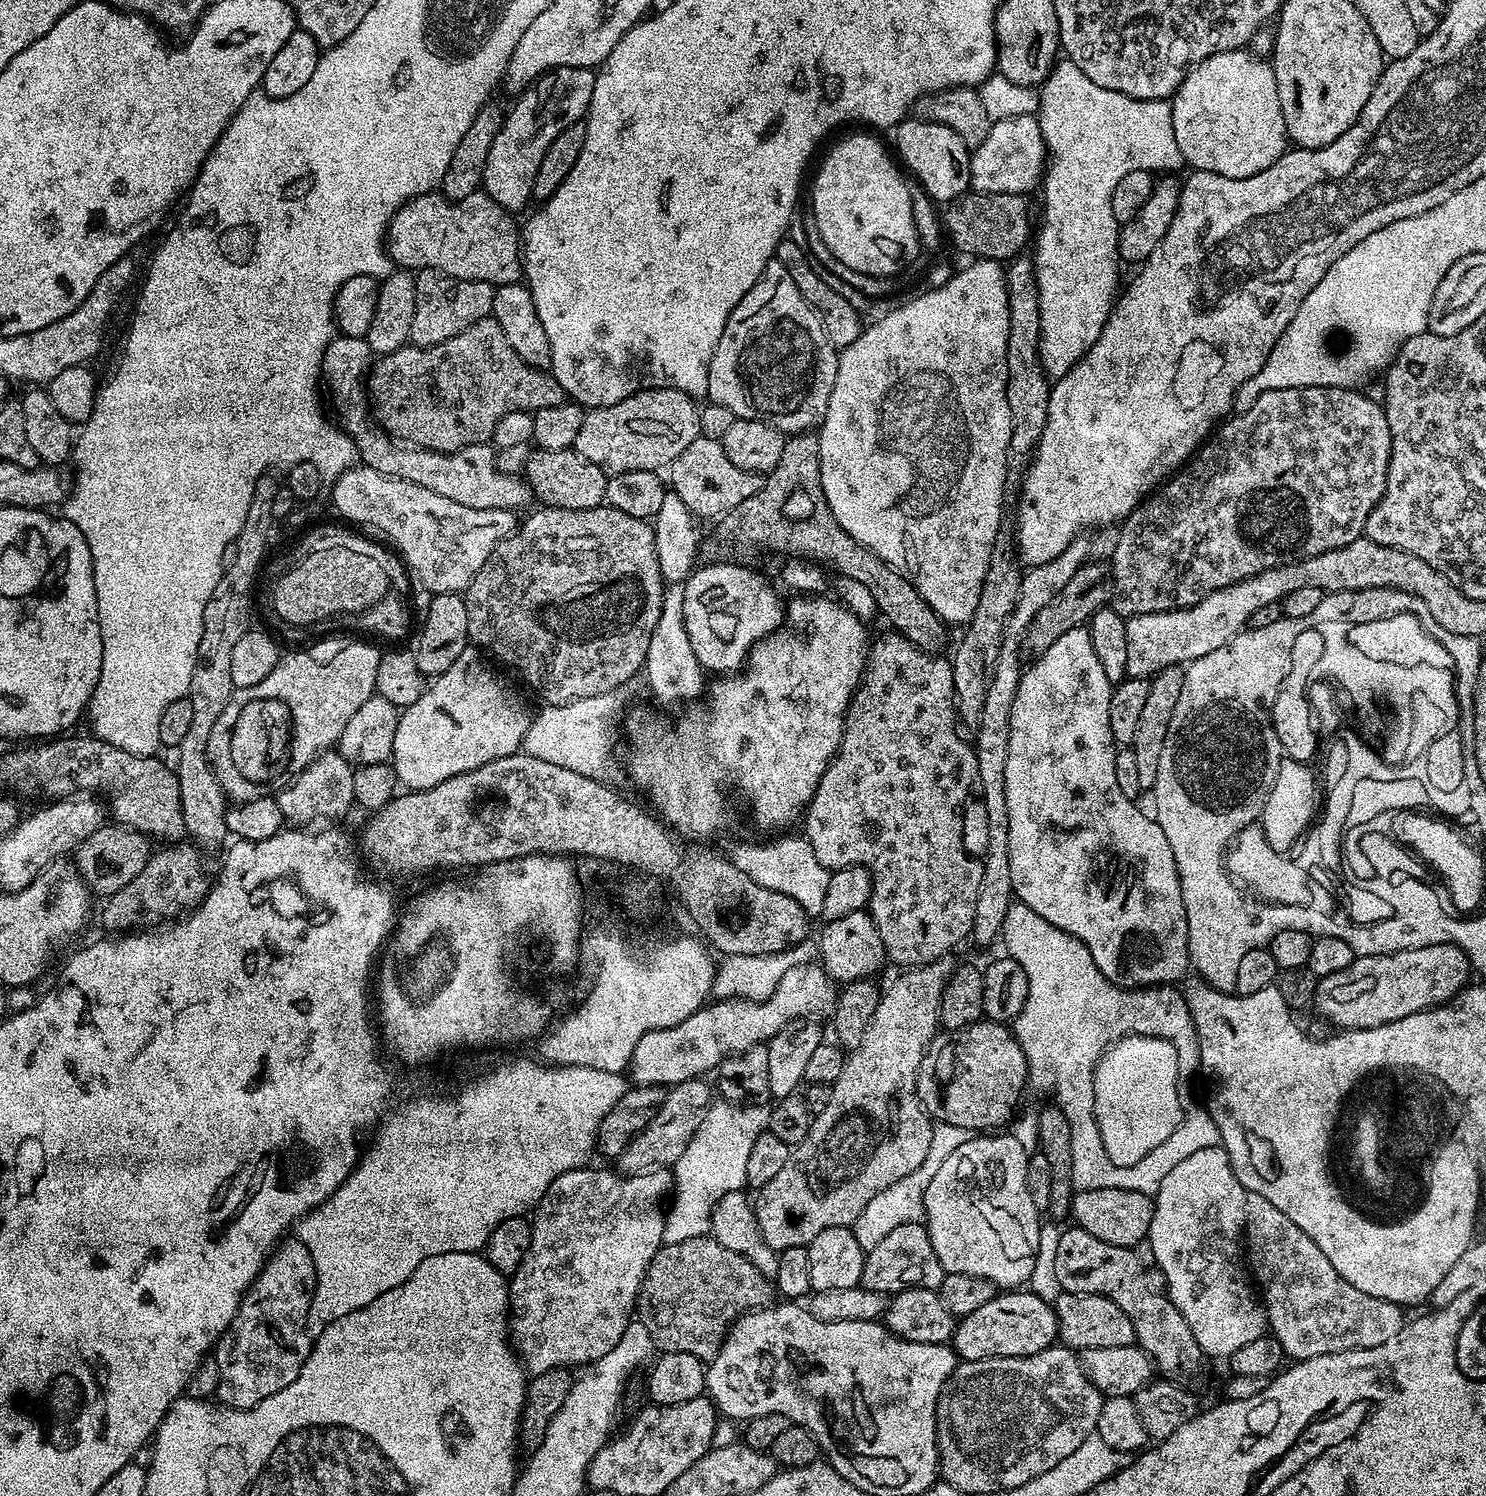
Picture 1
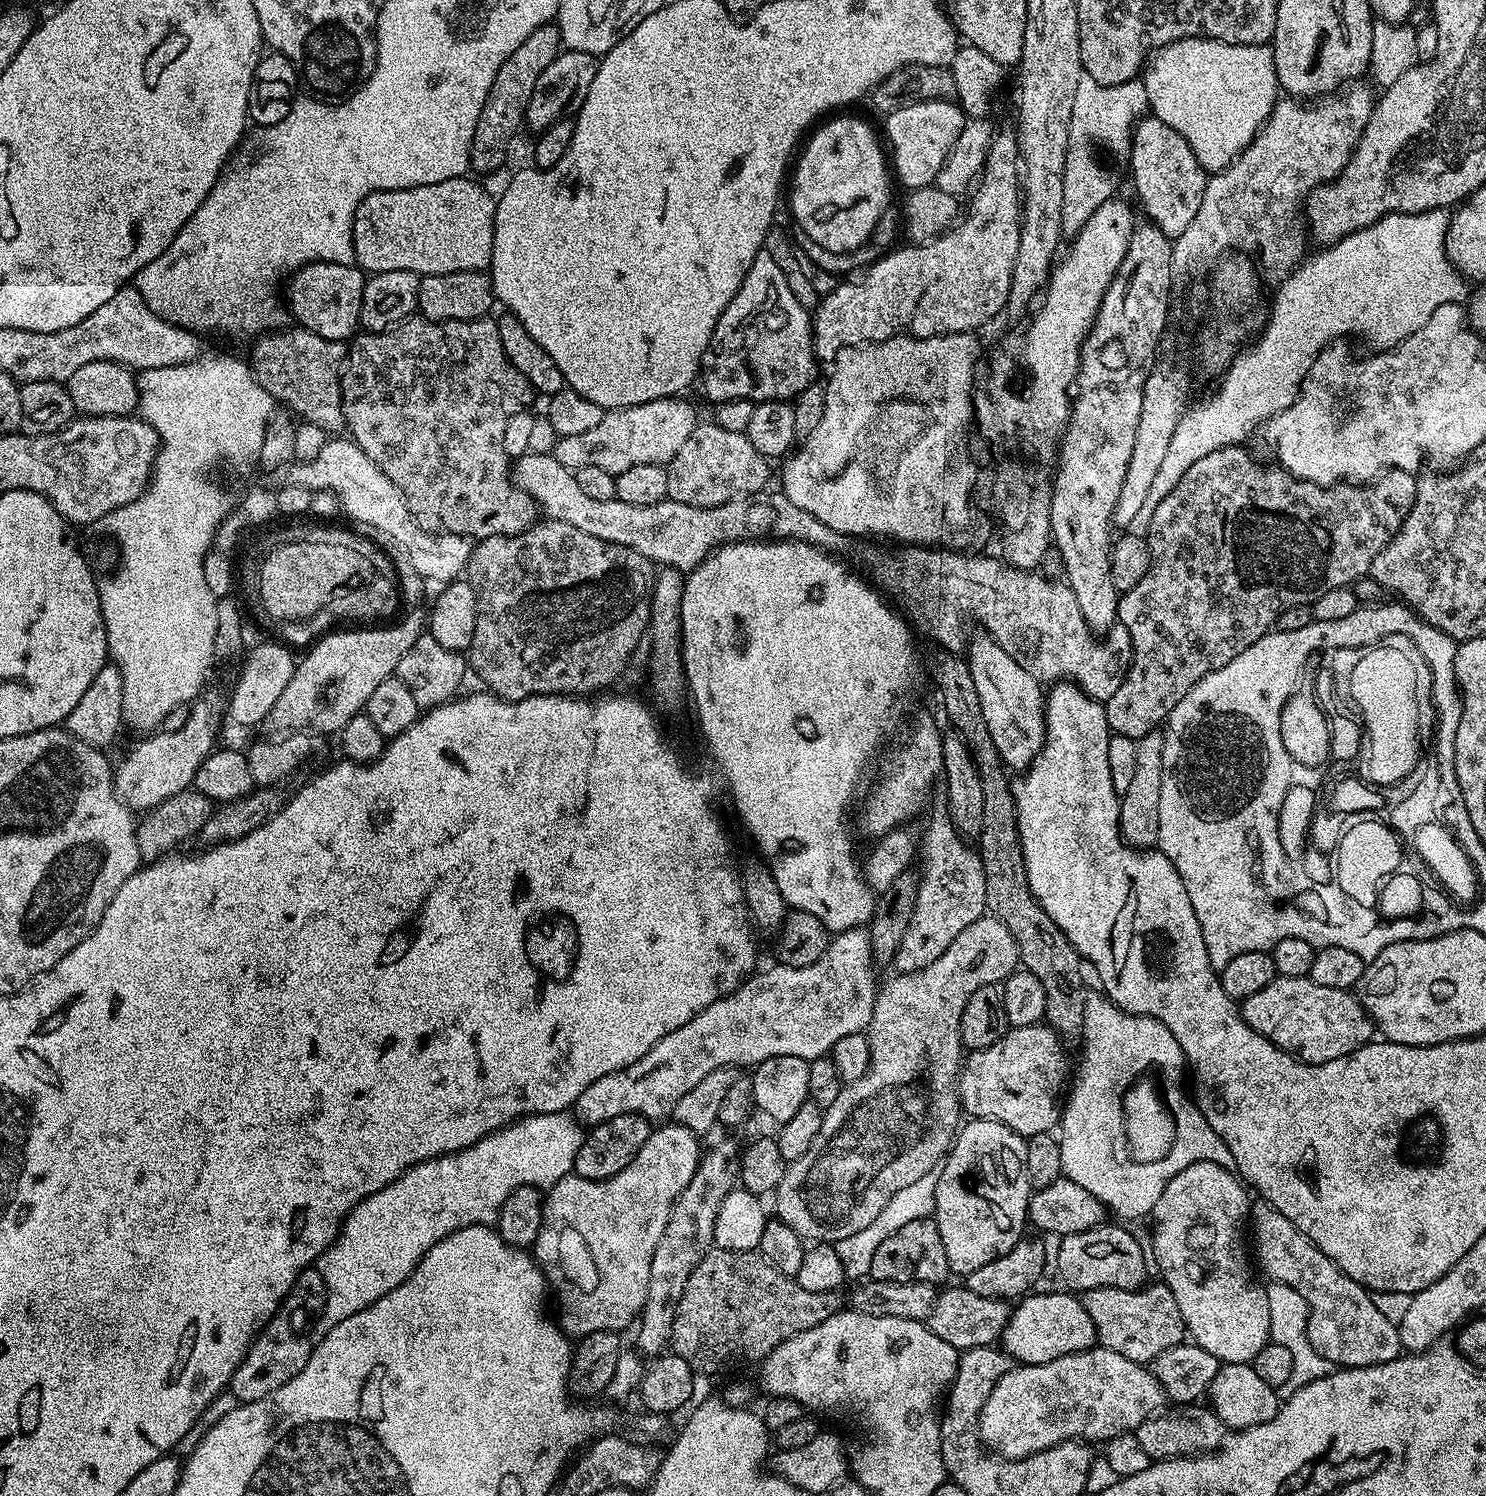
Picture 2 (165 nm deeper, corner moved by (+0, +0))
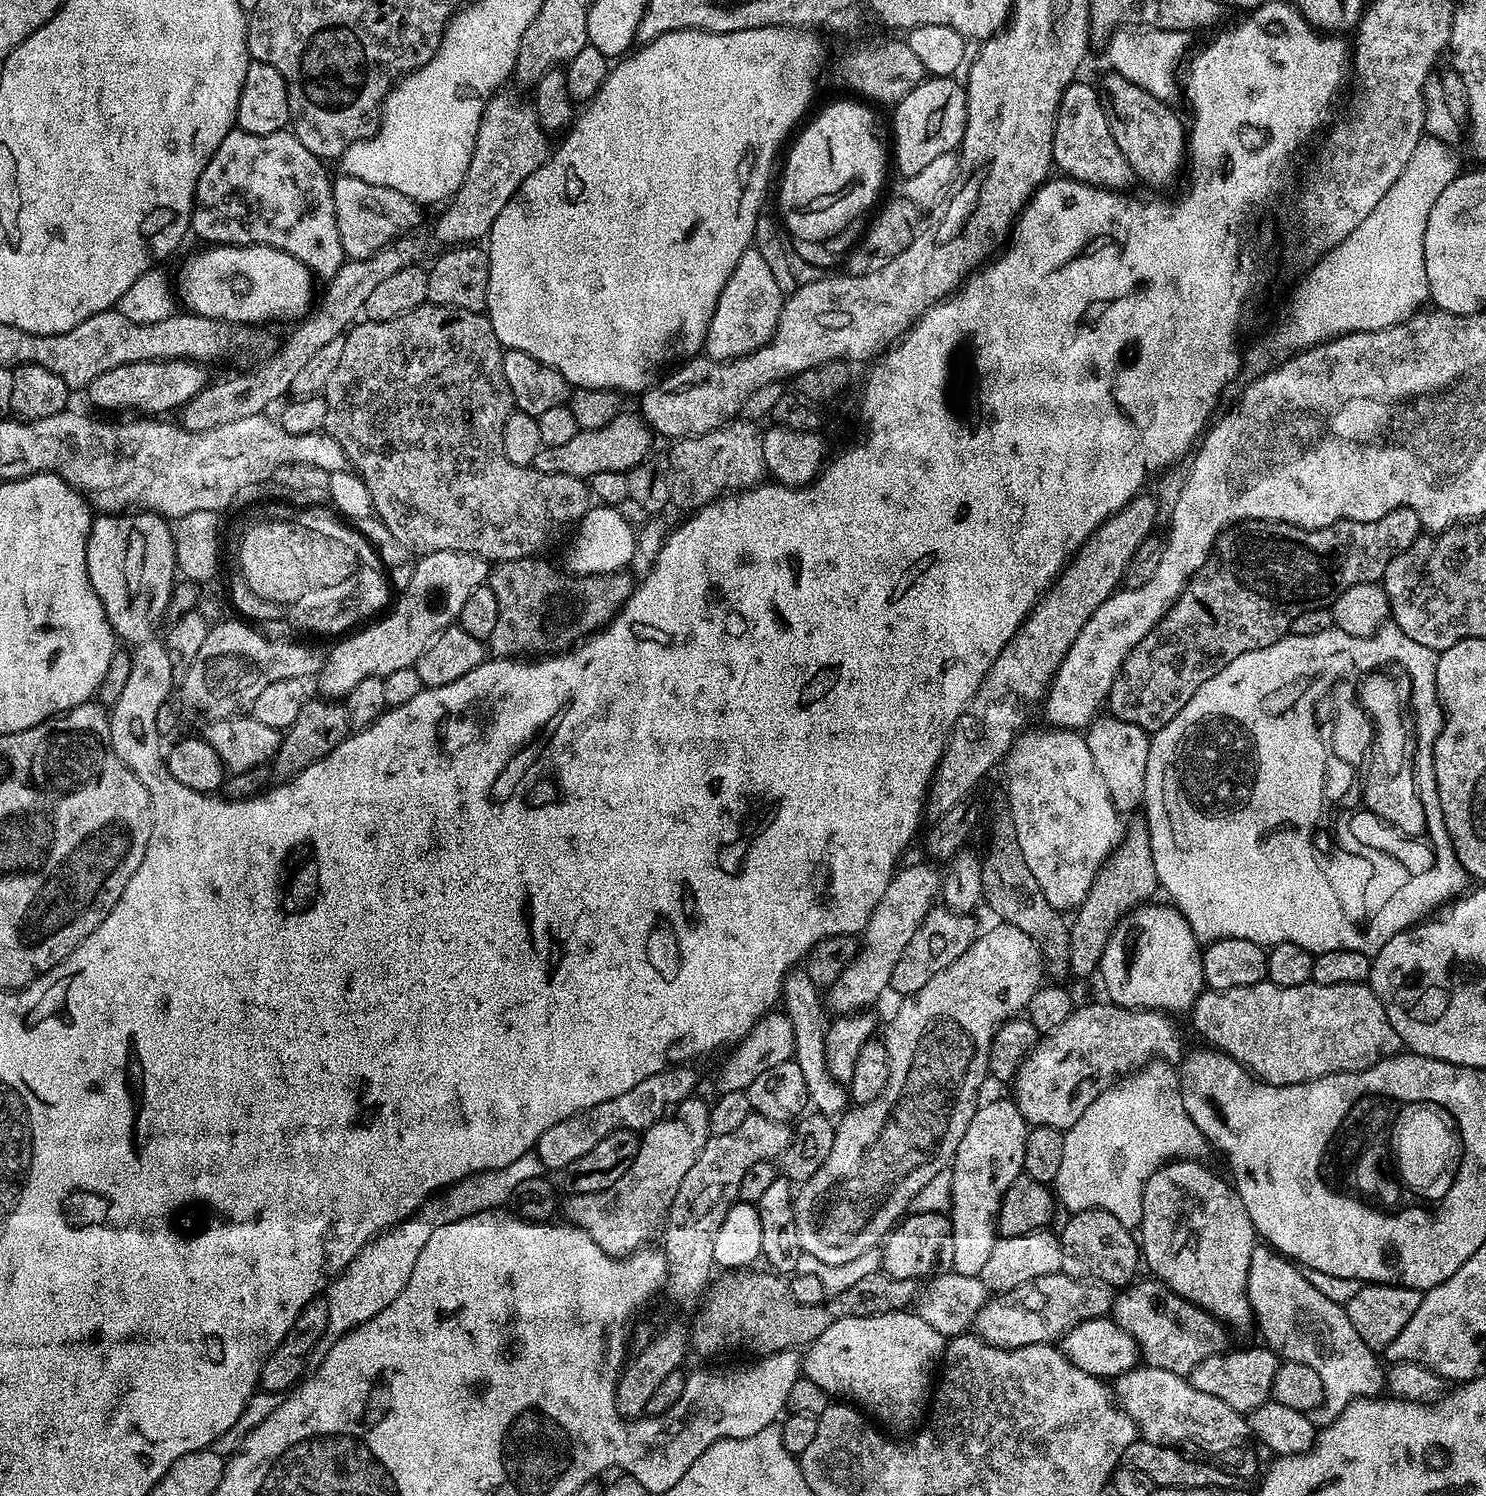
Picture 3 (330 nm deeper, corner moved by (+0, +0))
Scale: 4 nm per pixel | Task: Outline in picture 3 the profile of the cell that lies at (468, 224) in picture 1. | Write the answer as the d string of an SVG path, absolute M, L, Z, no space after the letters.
M340 174L332 181L332 197L342 250L349 260L370 258L383 244L411 233L420 224L421 205L390 186L374 186L374 182Z

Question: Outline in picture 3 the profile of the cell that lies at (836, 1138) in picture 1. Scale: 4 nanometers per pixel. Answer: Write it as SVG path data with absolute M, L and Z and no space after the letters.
M996 922L989 932L981 931L977 935L975 942L966 950L966 954L962 954L962 958L950 962L946 970L934 974L934 978L930 978L930 982L926 982L922 990L918 990L912 996L905 996L899 1001L900 1005L897 1006L896 1013L892 1016L892 1025L888 1028L888 1036L883 1037L890 1058L890 1078L886 1078L886 1090L882 1090L882 1094L878 1094L874 1102L849 1107L839 1117L835 1125L834 1144L830 1149L830 1154L818 1167L817 1172L795 1189L792 1205L794 1206L794 1218L798 1222L798 1242L804 1256L813 1256L818 1262L826 1264L841 1264L858 1258L858 1254L873 1251L911 1209L912 1200L918 1194L918 1190L922 1190L922 1186L926 1186L926 1182L930 1182L934 1174L938 1174L951 1165L952 1159L956 1157L958 1142L962 1142L962 1134L966 1134L966 1126L970 1126L970 1118L974 1118L976 1113L978 1107L976 1091L983 1086L984 1079L989 1079L990 1076L988 1060L992 1056L992 1039L996 1029L1005 1020L1019 1017L1027 1009L1035 992L1042 987L1045 976L1046 969L1044 958L1040 954L1040 947L1013 924Z

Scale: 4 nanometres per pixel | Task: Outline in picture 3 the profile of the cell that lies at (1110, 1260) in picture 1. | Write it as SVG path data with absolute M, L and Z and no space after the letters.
M1091 1208L1067 1217L1064 1229L1059 1229L1062 1262L1060 1271L1075 1280L1090 1280L1109 1286L1127 1286L1137 1279L1136 1271L1142 1268L1142 1253L1137 1237L1114 1214Z

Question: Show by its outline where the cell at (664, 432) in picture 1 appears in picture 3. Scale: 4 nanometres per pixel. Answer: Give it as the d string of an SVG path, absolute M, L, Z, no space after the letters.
M624 410L618 418L614 418L614 422L606 422L606 426L601 426L599 430L586 430L574 434L574 438L570 438L570 442L564 443L563 446L540 448L538 458L534 458L531 467L546 474L566 474L581 478L591 478L603 471L627 473L648 459L653 451L652 440L654 441L654 433L643 419L636 414L631 416L628 410Z

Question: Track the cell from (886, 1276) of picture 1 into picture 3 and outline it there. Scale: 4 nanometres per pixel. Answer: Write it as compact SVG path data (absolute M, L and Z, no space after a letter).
M912 1212L884 1237L879 1249L880 1267L888 1276L927 1281L933 1276L952 1271L954 1262L954 1230L951 1219L942 1212Z

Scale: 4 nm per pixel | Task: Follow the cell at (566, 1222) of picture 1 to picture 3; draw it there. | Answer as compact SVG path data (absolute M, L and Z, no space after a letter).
M693 1094L683 1100L671 1114L657 1120L640 1136L640 1149L630 1170L626 1170L614 1186L594 1194L569 1195L569 1200L562 1204L562 1212L568 1215L565 1216L567 1223L586 1230L586 1234L611 1256L623 1258L645 1247L649 1243L648 1235L655 1228L657 1231L667 1217L674 1194L678 1194L678 1186L682 1186L682 1178L686 1178L709 1138L710 1104L707 1099L699 1100L698 1097Z

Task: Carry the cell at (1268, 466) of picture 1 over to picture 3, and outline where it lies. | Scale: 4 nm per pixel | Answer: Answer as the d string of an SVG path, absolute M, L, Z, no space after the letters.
M1399 508L1374 522L1339 520L1325 528L1299 528L1293 524L1283 524L1273 520L1245 520L1232 525L1216 540L1214 554L1208 557L1207 562L1202 566L1202 570L1198 570L1191 582L1184 587L1184 592L1174 602L1172 609L1153 626L1150 634L1146 634L1146 638L1142 638L1142 642L1138 642L1135 650L1128 655L1108 695L1107 711L1120 720L1143 728L1149 734L1158 731L1162 726L1166 726L1166 722L1170 722L1170 718L1174 718L1178 714L1178 710L1182 710L1182 706L1186 706L1186 702L1190 702L1190 698L1194 698L1201 680L1210 679L1215 672L1222 670L1230 662L1234 662L1234 658L1238 658L1238 654L1246 654L1250 650L1262 650L1262 646L1270 646L1289 635L1292 631L1294 618L1298 618L1298 614L1306 614L1306 610L1311 608L1329 607L1336 601L1338 594L1342 594L1342 590L1350 590L1350 586L1358 586L1359 584L1374 584L1383 581L1386 566L1390 566L1390 562L1394 562L1394 558L1398 558L1398 554L1406 551L1421 535L1422 529L1418 514L1414 514L1414 510L1409 508Z

